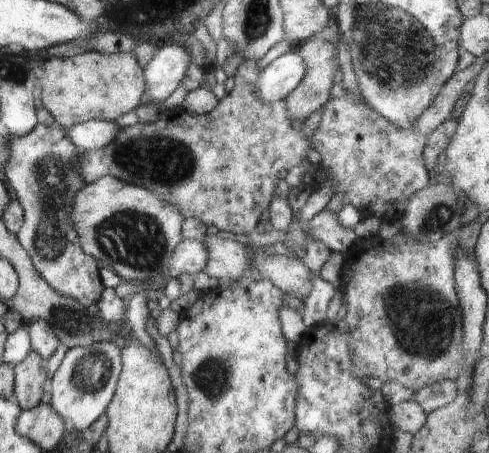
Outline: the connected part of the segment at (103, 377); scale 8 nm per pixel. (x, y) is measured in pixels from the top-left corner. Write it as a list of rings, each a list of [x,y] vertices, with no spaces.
[[[104,341],[90,347],[69,348],[54,376],[48,381],[52,409],[64,419],[68,430],[84,431],[102,417],[112,403],[118,378],[122,373],[122,342]]]

